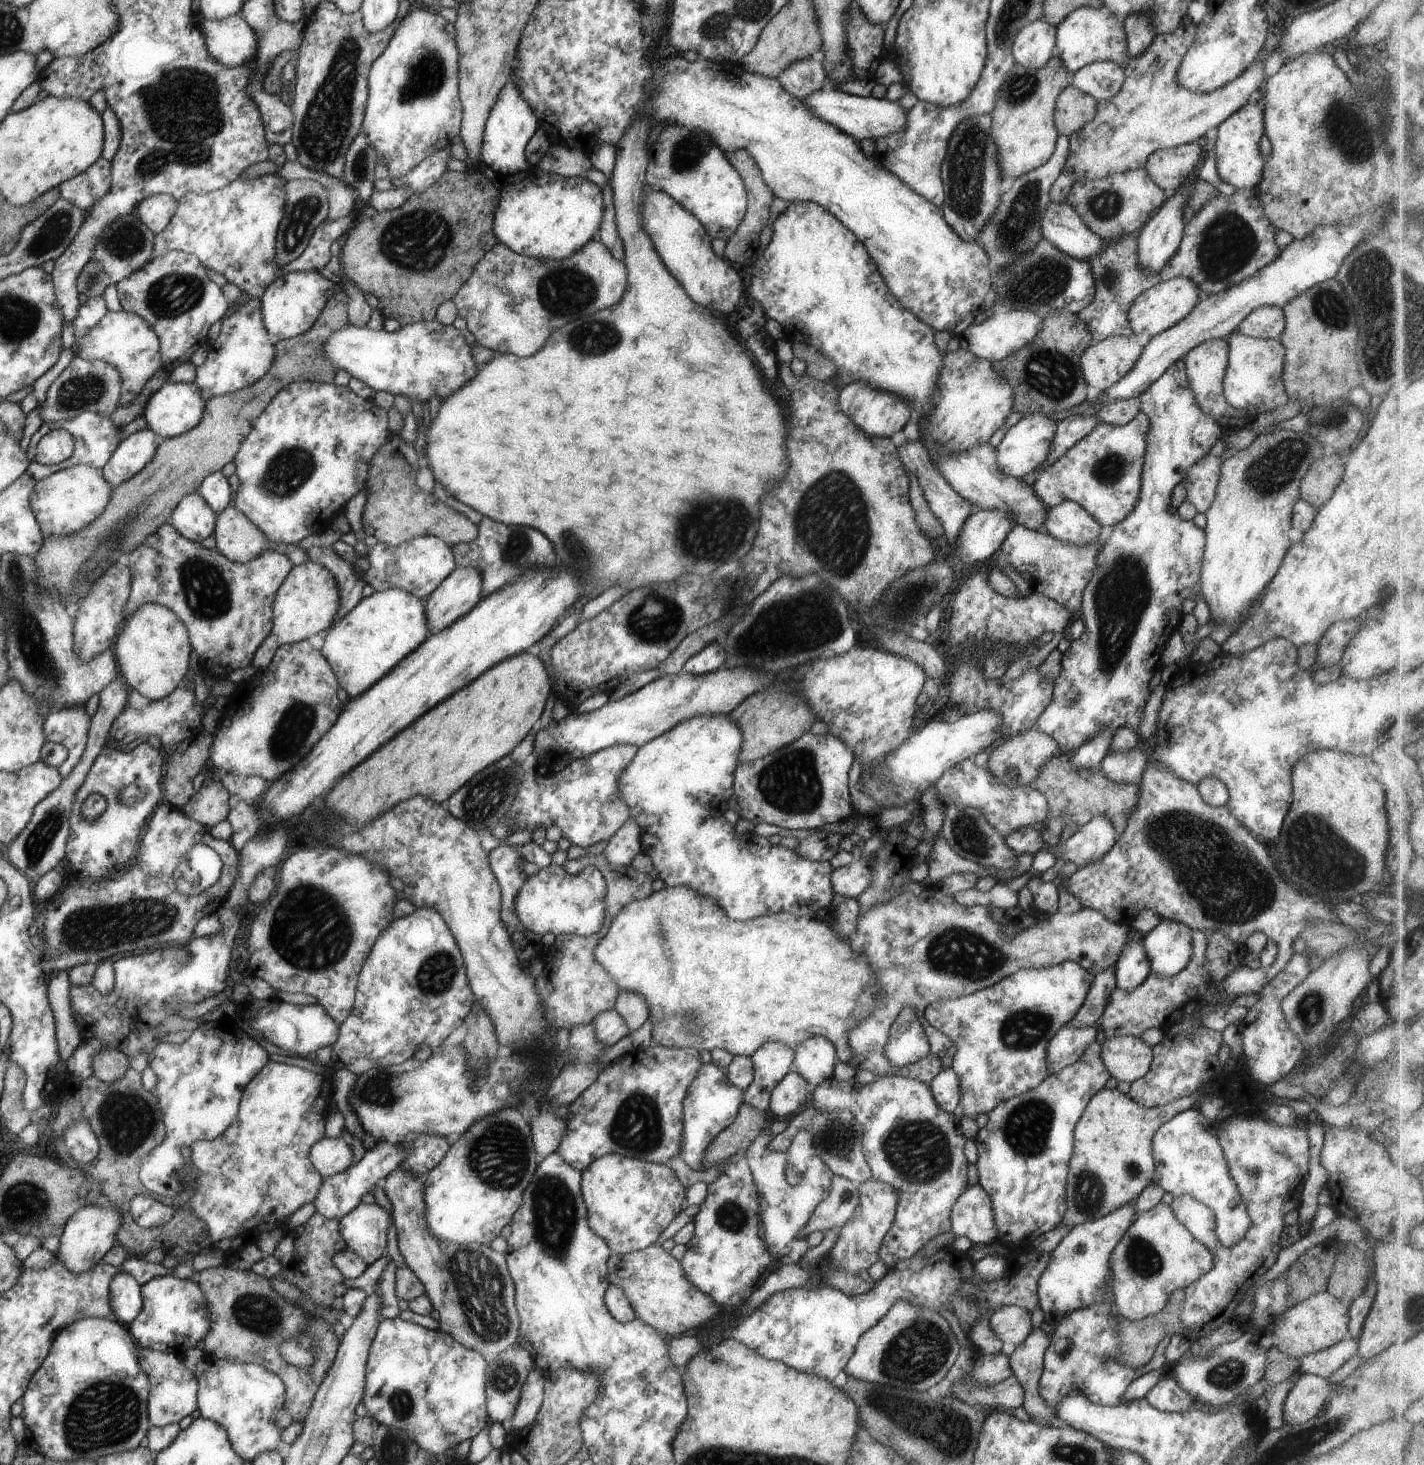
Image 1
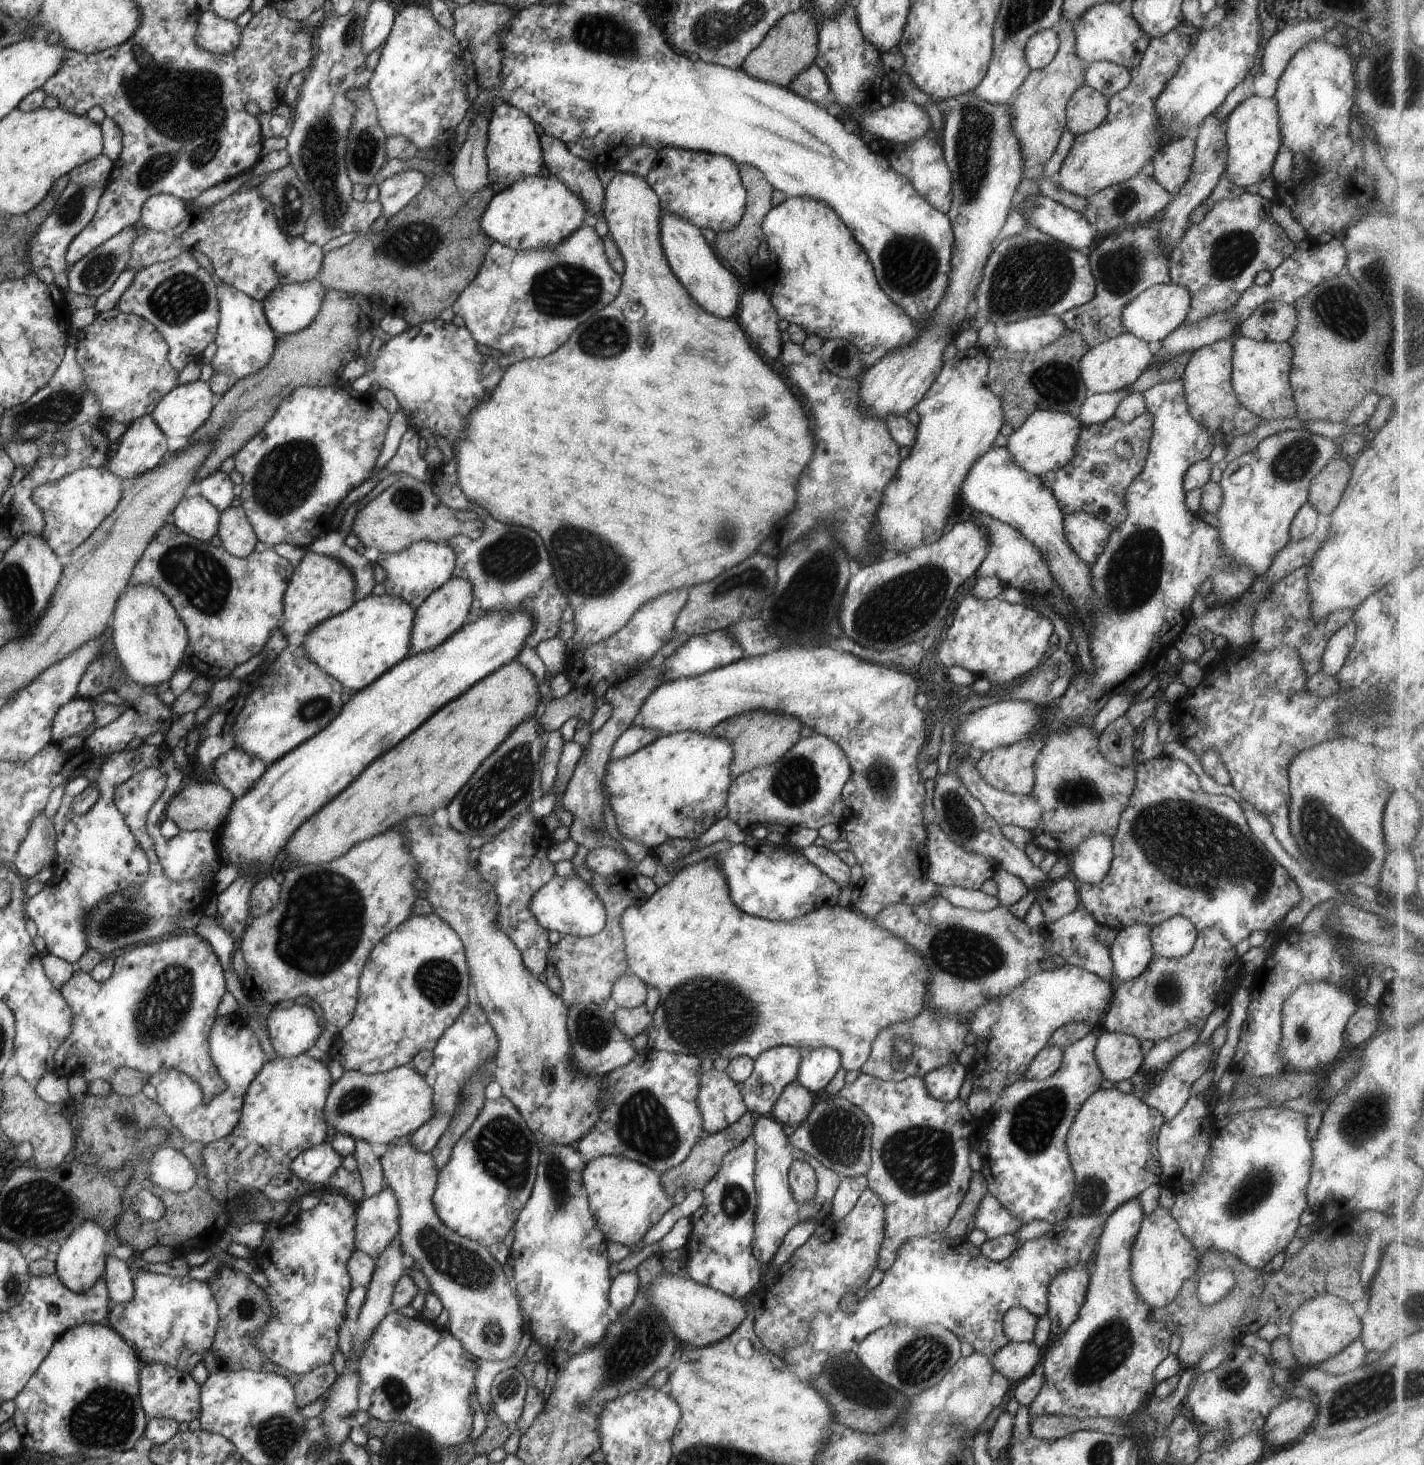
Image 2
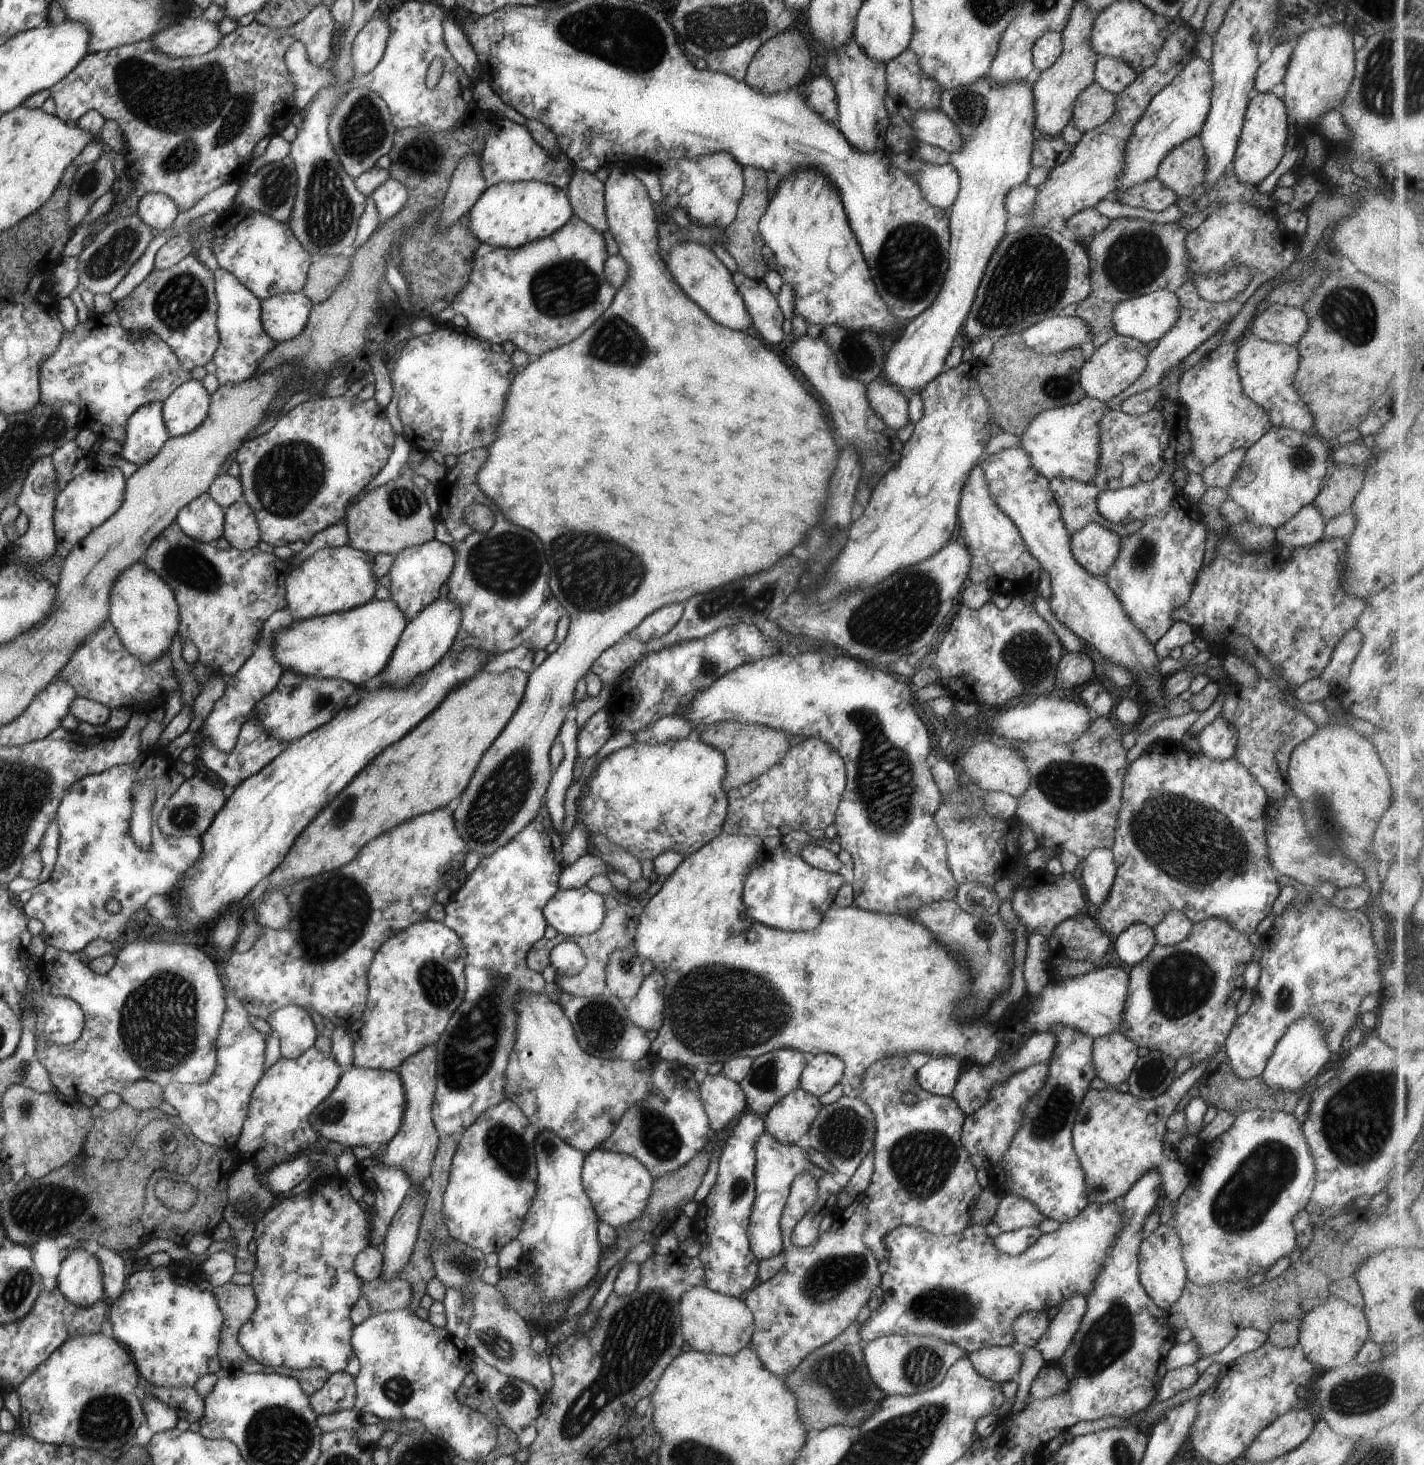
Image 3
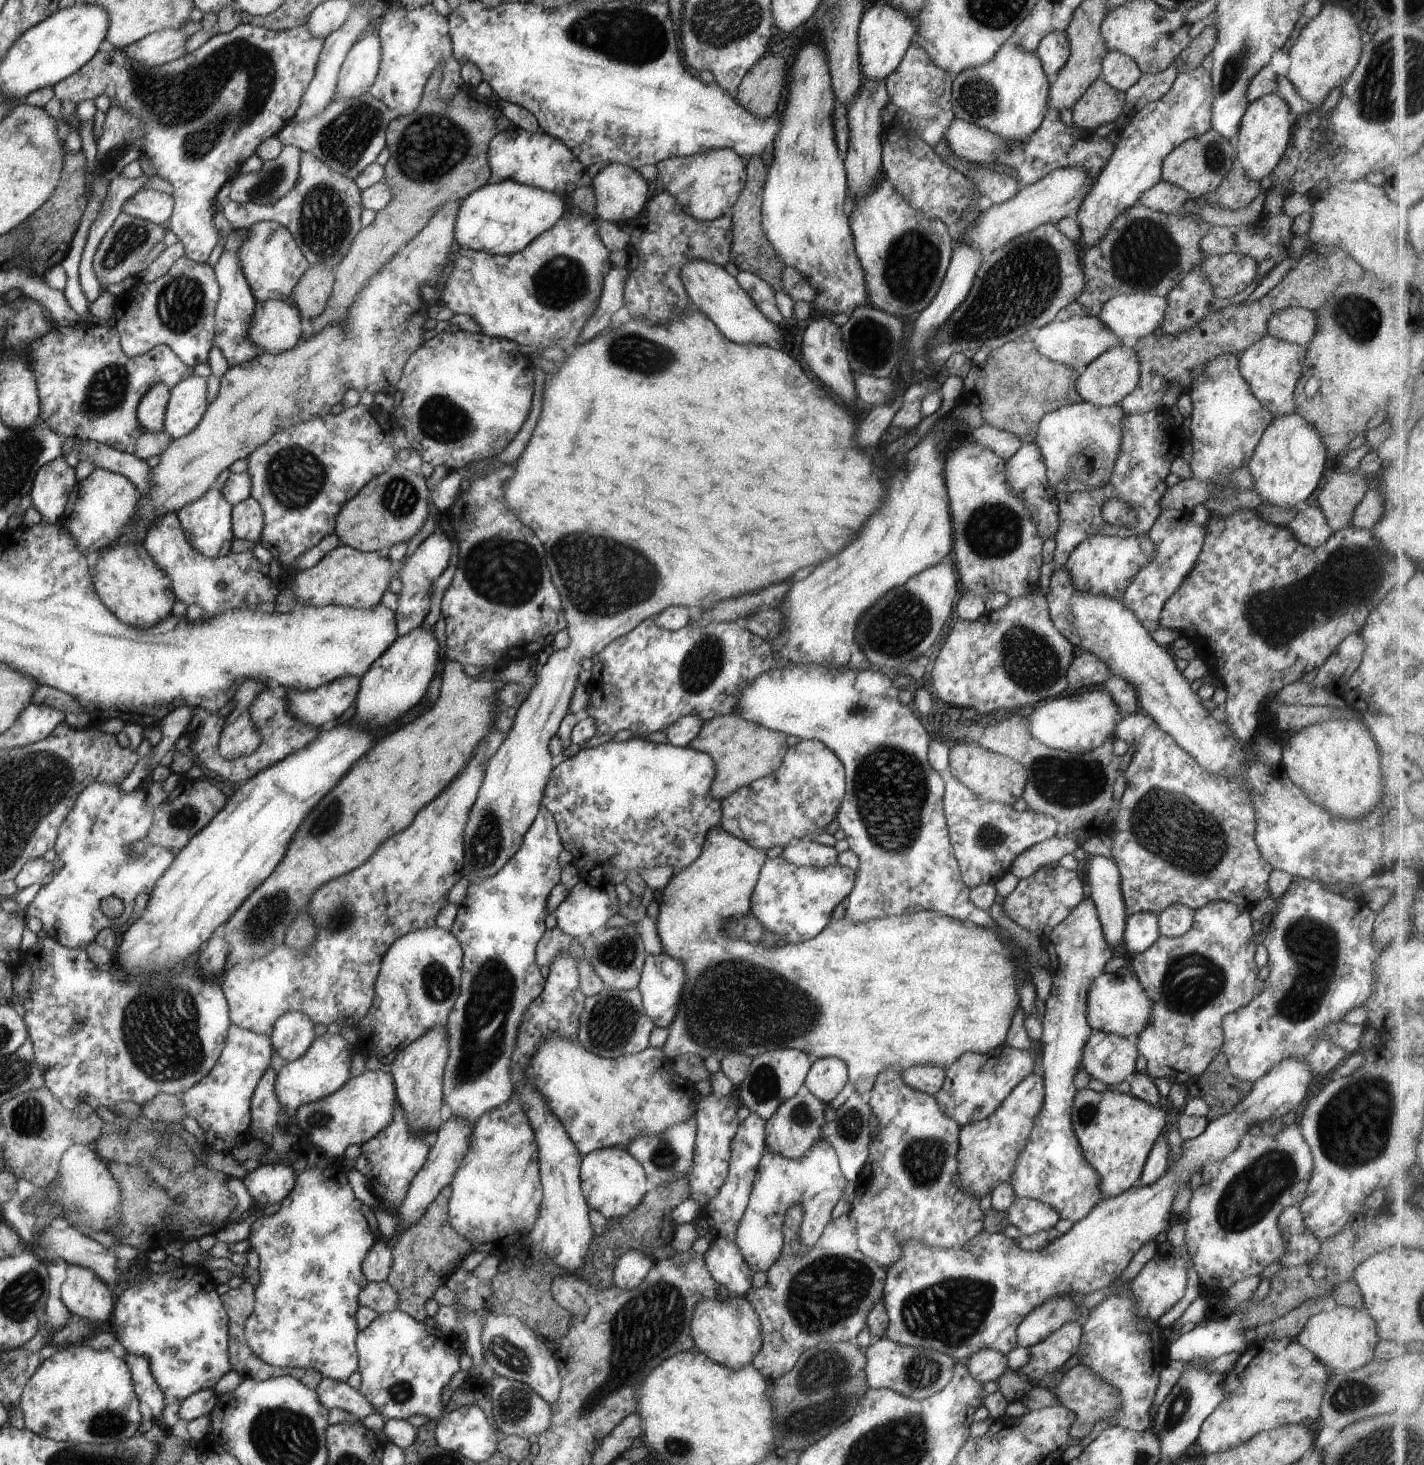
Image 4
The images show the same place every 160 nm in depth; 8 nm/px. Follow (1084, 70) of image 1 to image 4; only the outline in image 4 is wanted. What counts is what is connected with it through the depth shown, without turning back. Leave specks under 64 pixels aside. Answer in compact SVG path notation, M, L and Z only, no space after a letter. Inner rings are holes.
M1110 51L1101 63L1101 79L1120 92L1128 91L1142 74L1136 62L1122 52Z

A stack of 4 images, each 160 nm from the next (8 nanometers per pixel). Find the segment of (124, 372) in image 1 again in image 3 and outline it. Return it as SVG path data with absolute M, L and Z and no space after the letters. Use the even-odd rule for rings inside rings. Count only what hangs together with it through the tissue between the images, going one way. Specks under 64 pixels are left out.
M113 309L108 314L93 313L74 330L64 330L63 341L56 354L52 354L40 366L40 398L46 408L57 410L62 404L76 404L80 408L81 427L93 427L100 431L99 439L112 439L124 444L127 422L139 409L154 402L164 402L184 382L191 381L191 372L184 370L178 356L158 334L148 332L146 336L132 338L130 330L120 324L120 316Z

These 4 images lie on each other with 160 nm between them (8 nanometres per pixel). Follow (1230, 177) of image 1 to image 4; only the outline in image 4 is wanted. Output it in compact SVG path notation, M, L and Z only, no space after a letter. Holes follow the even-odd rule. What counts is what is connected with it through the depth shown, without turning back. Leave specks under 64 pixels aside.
M1275 92L1266 94L1248 105L1242 116L1242 122L1240 122L1238 142L1234 144L1235 158L1240 162L1248 178L1259 182L1274 172L1274 168L1284 158L1284 152L1290 146L1294 121L1295 118L1288 104L1284 102L1282 96Z

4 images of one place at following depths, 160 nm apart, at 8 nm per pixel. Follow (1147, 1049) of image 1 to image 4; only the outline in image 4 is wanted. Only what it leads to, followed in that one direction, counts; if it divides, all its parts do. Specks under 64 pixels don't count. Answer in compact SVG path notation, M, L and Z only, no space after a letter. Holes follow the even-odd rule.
M1096 1031L1084 1044L1081 1068L1110 1088L1136 1073L1138 1057L1133 1039Z

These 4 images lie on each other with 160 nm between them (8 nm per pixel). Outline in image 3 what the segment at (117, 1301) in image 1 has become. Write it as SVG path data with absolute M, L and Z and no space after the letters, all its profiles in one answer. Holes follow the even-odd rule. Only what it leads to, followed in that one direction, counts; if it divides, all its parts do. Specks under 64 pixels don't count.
M101 1247L95 1256L103 1270L103 1287L106 1288L106 1296L118 1300L126 1288L126 1262L119 1253L105 1247Z

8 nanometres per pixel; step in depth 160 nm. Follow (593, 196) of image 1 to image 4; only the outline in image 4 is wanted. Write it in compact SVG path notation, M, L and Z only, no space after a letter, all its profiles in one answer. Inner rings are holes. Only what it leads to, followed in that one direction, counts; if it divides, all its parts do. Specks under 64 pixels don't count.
M501 181L487 184L463 199L455 226L455 243L460 247L509 256L520 253L540 234L552 229L567 212L566 200L554 192Z

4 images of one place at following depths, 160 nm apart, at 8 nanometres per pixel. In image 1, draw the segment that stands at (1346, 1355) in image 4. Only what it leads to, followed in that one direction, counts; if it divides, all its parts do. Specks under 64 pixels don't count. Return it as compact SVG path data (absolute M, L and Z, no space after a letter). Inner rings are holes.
M1329 1292L1309 1296L1305 1301L1286 1309L1274 1318L1276 1346L1286 1355L1300 1361L1307 1354L1314 1354L1334 1346L1349 1334L1349 1307Z

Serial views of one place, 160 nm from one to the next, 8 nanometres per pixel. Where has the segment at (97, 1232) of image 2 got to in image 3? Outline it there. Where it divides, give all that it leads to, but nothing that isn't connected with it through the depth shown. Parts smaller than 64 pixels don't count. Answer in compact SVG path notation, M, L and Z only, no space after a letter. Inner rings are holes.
M84 1248L72 1250L60 1266L57 1290L80 1308L94 1306L104 1296L103 1270L98 1258Z

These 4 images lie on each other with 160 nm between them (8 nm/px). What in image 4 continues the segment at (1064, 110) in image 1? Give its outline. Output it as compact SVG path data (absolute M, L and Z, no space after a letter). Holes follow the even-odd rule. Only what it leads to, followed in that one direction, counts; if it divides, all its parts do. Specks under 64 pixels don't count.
M1101 78L1072 107L1074 125L1088 132L1119 120L1125 113L1125 92L1114 90Z

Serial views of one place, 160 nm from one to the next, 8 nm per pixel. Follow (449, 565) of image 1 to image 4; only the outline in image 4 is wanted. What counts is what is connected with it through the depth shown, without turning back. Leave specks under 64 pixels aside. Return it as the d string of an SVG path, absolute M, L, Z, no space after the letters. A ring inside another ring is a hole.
M436 531L418 546L402 566L399 565L397 578L400 579L403 586L397 594L398 608L396 608L395 614L396 622L399 623L400 636L405 636L410 630L423 625L427 615L431 613L430 588L432 588L432 582L448 568L450 554L452 554L452 542L443 532Z

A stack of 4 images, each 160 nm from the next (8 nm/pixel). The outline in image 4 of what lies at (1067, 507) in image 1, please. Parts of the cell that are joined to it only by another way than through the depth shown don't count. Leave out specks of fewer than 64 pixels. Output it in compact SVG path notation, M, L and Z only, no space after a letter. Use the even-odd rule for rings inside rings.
M1147 533L1128 538L1091 535L1072 550L1065 566L1072 578L1072 584L1080 592L1088 592L1088 594L1092 592L1092 594L1121 600L1132 576L1140 570L1140 566L1144 568L1152 558L1154 558L1154 544Z

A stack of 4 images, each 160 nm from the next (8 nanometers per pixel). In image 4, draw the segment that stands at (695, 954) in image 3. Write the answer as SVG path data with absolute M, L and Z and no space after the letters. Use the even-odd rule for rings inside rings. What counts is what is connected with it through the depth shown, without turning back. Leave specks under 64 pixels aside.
M721 827L712 828L706 836L700 856L692 864L688 864L686 868L676 872L661 891L656 929L661 940L662 950L676 960L680 960L684 964L684 974L686 974L684 986L682 986L682 996L678 1002L678 1011L669 1027L670 1035L661 1048L667 1058L675 1060L680 1054L693 1053L705 1060L712 1054L716 1054L721 1061L728 1054L744 1054L744 1056L754 1058L778 1049L798 1049L813 1059L840 1058L846 1064L849 1081L854 1084L856 1092L869 1094L876 1076L892 1066L896 1066L903 1072L917 1065L928 1064L948 1068L962 1054L978 1053L985 1056L993 1049L1005 1044L1012 1018L1020 1003L1018 982L1016 982L1018 968L1022 968L1027 975L1020 982L1021 985L1031 986L1032 981L1027 972L1030 962L1026 960L1026 954L1012 942L1012 938L1006 931L1005 934L1000 934L998 930L992 930L992 928L976 926L973 923L956 920L950 916L940 916L936 912L926 910L909 916L888 916L867 922L850 922L850 920L846 920L846 916L840 920L831 918L825 930L822 930L815 938L802 943L785 943L784 946L764 946L758 942L756 944L744 942L740 938L732 940L724 934L724 924L732 918L740 918L740 916L751 913L750 898L766 860L767 854L764 850L749 846L744 840L728 834Z

